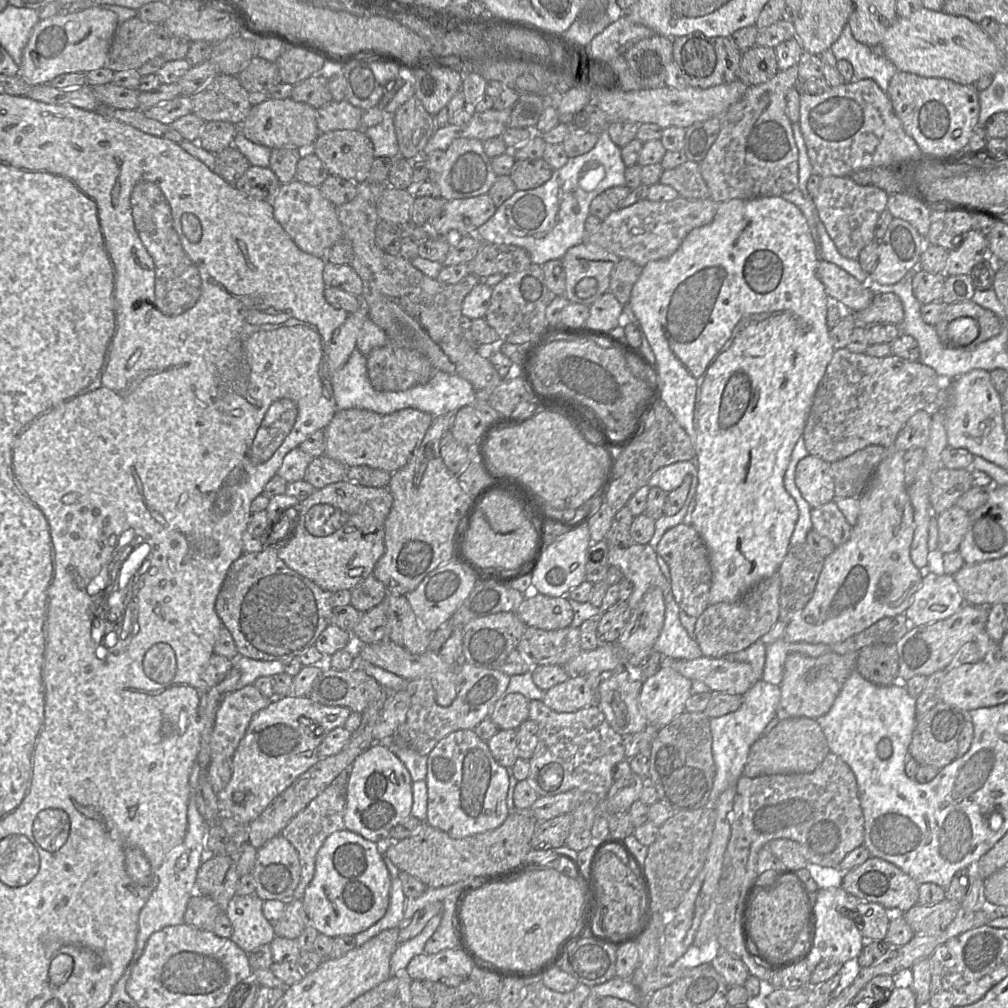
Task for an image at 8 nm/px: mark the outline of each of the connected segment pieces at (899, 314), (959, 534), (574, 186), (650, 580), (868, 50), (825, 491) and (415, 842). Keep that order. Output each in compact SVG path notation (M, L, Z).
M876 293L872 303L861 311L854 311L857 325L890 323L900 326L904 318L901 300L893 293Z
M953 506L936 516L938 525L938 550L945 554L958 551L970 525L970 513Z
M604 130L590 151L570 157L544 184L534 189L517 190L497 207L495 214L477 229L475 235L483 243L522 247L537 265L542 266L552 259L561 260L569 248L586 240L584 224L590 215L591 201L610 187L625 185L625 169L621 148Z
M634 543L627 548L609 547L608 560L610 565L619 567L624 578L633 585L633 592L627 600L631 609L650 587L659 587L662 591L671 587L657 563L655 548L649 543Z
M848 24L840 37L831 46L837 61L847 60L851 63L854 80L872 79L887 92L890 80L898 72L895 65L884 56L881 45L868 47L858 42Z
M810 454L797 463L795 483L811 508L829 503L835 496L830 464Z
M511 810L505 822L496 829L464 838L453 838L444 831L422 822L410 837L388 841L383 855L399 869L426 884L441 888L462 883L468 876L502 871L528 858L531 839L538 821L529 810Z

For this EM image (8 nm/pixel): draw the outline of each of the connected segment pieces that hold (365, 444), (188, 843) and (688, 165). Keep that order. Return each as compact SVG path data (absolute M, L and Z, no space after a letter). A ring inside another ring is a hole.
M405 408L391 414L378 414L364 409L337 410L324 430L325 456L346 467L369 466L389 473L402 468L415 448L423 440L433 416L413 408Z
M194 795L190 796L187 808L187 830L181 844L171 849L165 856L158 869L158 883L152 891L147 902L141 909L138 918L138 933L136 957L141 954L151 934L167 926L184 923L184 914L190 897L196 892L197 872L206 859L214 854L209 853L207 847L207 834L210 825L200 815Z
M687 160L675 168L665 169L660 177L660 182L671 186L679 193L679 196L686 199L710 198L699 163L695 161Z

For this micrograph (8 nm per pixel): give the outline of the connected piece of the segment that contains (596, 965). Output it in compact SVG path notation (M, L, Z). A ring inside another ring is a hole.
M580 937L562 949L554 964L578 982L592 987L616 976L616 950L604 940Z

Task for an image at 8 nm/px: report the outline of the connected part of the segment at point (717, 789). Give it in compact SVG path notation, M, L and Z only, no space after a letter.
M758 680L742 696L740 707L723 716L710 719L712 733L712 754L716 766L713 788L710 794L710 806L715 808L719 796L732 785L736 785L742 776L752 744L763 736L763 730L776 717L776 709L780 701L778 685Z

